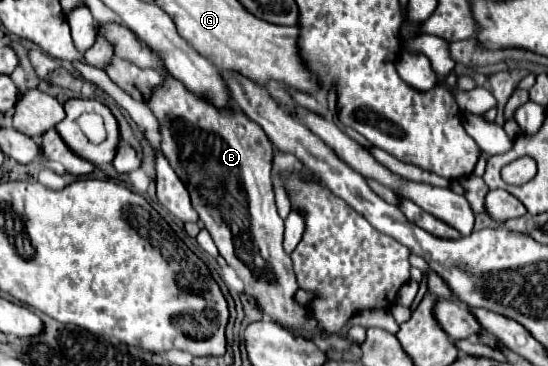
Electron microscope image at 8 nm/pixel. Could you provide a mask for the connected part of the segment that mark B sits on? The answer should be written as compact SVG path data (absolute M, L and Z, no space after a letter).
M97 23L97 33L113 45L113 53L141 69L155 69L163 81L151 89L145 105L153 111L161 131L161 153L175 169L191 195L205 229L211 233L221 257L237 271L265 315L287 325L295 335L309 339L327 337L319 331L317 321L307 317L307 309L293 301L297 281L291 257L283 251L284 220L279 217L271 185L273 145L269 137L237 105L217 109L209 99L191 93L179 79L167 73L159 53L143 45L137 35L119 23Z

